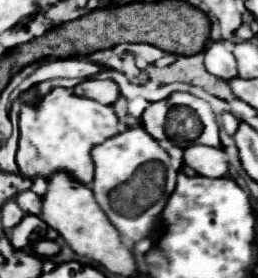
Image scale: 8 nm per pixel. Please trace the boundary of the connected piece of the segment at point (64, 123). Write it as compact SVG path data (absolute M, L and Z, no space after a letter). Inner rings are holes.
M54 89L40 105L22 107L20 111L20 143L16 163L24 177L36 175L50 177L56 171L68 171L80 183L94 179L94 163L90 157L92 147L104 143L118 133L118 117L112 105L76 97L70 89Z

